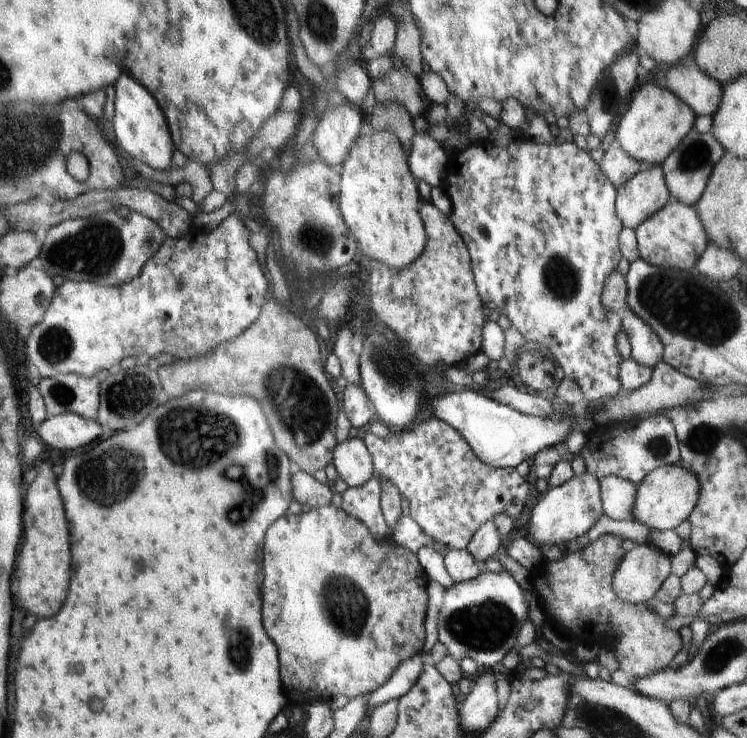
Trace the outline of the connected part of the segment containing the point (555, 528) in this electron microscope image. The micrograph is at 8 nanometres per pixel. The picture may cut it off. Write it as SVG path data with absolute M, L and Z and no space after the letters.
M586 472L573 475L568 482L558 487L549 488L542 500L534 506L530 516L529 535L534 545L559 548L560 544L584 536L602 516L601 487L599 479Z

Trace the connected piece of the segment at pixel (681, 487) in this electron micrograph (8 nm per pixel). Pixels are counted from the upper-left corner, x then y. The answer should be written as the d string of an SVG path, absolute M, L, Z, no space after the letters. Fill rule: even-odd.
M681 463L663 465L652 470L636 488L636 500L632 506L634 521L642 522L653 530L675 530L685 522L700 498L698 476Z

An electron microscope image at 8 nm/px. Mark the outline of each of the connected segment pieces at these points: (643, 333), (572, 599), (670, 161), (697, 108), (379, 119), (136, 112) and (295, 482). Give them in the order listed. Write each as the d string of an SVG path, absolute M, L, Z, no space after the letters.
M628 308L621 320L621 328L628 338L632 350L631 360L636 360L642 366L654 369L663 360L662 344L656 337L654 330Z
M604 534L586 542L576 552L564 553L560 560L547 560L541 565L544 576L533 578L532 584L548 617L568 630L568 638L575 644L610 648L616 655L619 668L633 680L651 677L666 670L674 656L685 647L684 632L670 630L666 619L655 612L652 603L624 602L614 594L612 578L618 564L627 554L618 534Z
M693 127L661 165L671 200L675 199L682 204L695 206L704 193L714 166L722 158L724 152L720 142L711 133L700 134Z
M684 61L664 68L665 88L690 106L696 116L711 116L720 106L723 86L698 66L687 66Z
M376 103L374 111L371 113L370 125L368 129L388 130L394 134L402 146L404 156L408 158L411 152L412 142L415 136L413 118L404 110L402 104L380 104Z
M122 74L114 88L116 88L116 100L112 114L114 118L109 125L113 127L116 143L132 158L140 160L150 168L159 171L172 168L175 147L166 118L162 110L158 108L156 100L148 94L144 86L140 86L128 74Z
M300 471L291 477L293 498L304 509L320 508L332 503L333 488L322 484L308 472Z

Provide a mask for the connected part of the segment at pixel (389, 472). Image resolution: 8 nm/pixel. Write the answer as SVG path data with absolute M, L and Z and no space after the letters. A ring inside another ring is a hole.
M432 418L418 422L406 430L392 429L388 438L377 438L367 431L361 433L362 440L373 461L373 476L368 483L362 486L348 487L342 495L342 509L359 522L362 522L368 530L374 534L374 538L380 540L389 538L389 532L385 530L380 504L380 476L384 480L390 480L393 486L398 488L400 495L408 499L410 503L410 517L420 526L420 529L428 538L432 538L436 544L454 550L464 550L471 542L478 526L494 521L496 514L508 514L512 521L518 520L526 506L526 496L529 494L528 484L521 478L514 468L492 468L486 466L472 452L472 448L466 440L448 423Z

